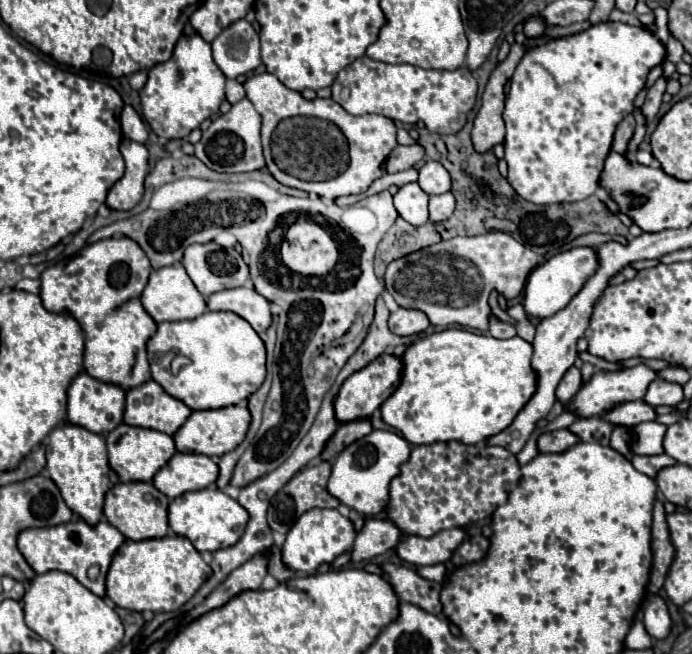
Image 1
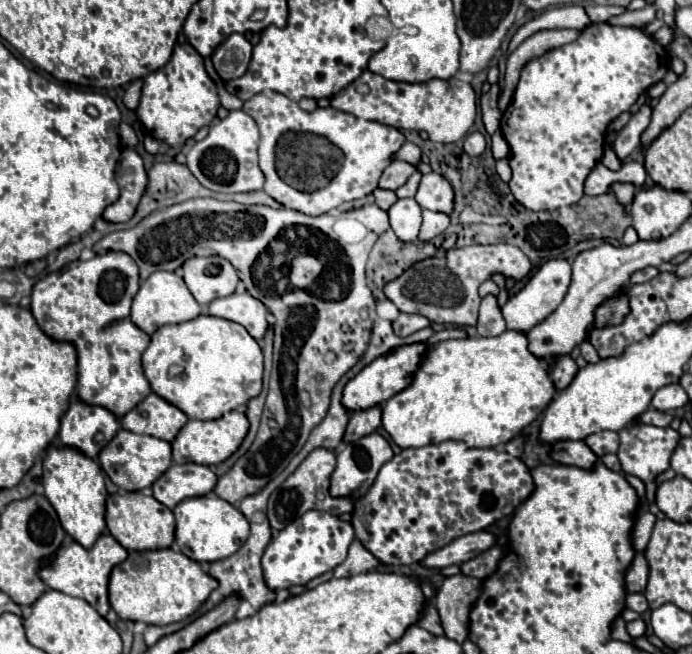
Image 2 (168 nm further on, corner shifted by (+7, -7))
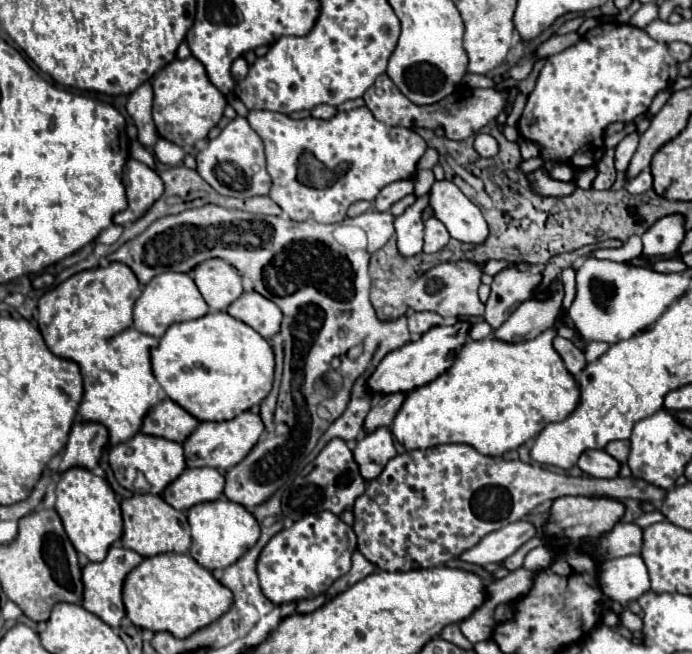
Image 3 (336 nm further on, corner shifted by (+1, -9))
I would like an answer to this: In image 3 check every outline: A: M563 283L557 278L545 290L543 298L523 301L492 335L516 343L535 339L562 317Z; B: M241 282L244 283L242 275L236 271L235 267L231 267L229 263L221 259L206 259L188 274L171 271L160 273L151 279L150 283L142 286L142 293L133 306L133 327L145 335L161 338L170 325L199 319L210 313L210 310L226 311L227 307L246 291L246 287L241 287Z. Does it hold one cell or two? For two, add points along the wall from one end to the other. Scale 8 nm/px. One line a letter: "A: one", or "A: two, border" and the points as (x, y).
A: one
B: two, border (191, 273), (192, 281), (210, 309)

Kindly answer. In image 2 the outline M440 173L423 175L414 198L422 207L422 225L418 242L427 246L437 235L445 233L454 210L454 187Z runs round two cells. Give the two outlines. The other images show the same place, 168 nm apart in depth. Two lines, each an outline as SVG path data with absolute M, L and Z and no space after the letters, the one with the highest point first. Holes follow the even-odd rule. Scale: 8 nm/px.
M431 171L423 175L419 188L417 188L417 194L414 196L415 201L422 209L452 216L456 211L454 210L455 189L451 185L444 175Z
M422 209L422 225L418 235L418 242L424 246L429 245L434 237L446 232L449 223L450 216L446 216L445 213Z

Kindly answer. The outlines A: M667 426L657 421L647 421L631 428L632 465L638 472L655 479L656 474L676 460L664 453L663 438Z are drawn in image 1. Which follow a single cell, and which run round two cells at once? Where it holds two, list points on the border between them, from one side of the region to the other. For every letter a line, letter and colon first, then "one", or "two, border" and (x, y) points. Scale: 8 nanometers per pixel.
A: two, border (663, 453), (647, 455), (632, 455)

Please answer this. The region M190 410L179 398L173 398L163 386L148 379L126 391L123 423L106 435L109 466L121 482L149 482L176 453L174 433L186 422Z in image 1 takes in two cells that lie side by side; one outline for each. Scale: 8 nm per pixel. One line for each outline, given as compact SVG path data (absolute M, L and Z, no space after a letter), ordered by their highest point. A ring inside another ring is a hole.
M148 379L126 391L123 423L173 436L192 412L154 379Z
M120 423L114 430L108 432L106 442L109 466L123 483L130 481L151 483L156 472L176 453L173 436L158 430L128 426L124 423Z

